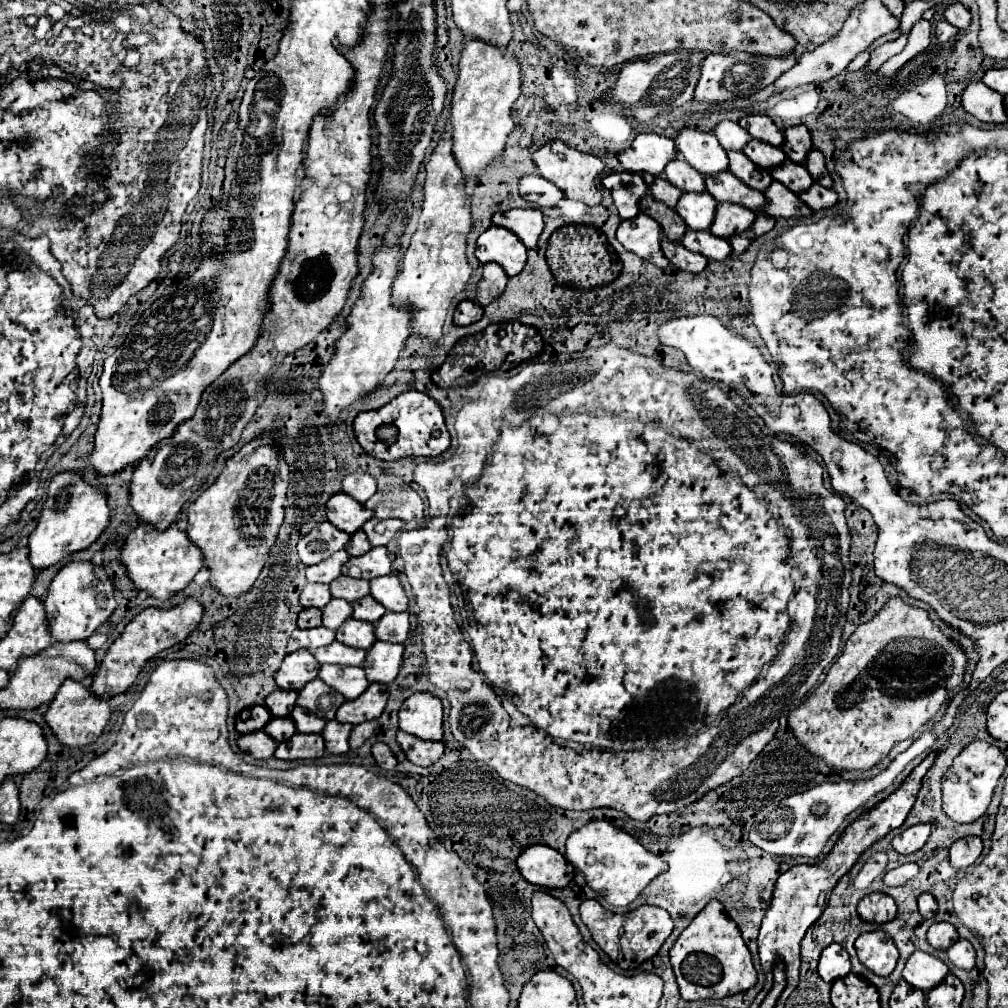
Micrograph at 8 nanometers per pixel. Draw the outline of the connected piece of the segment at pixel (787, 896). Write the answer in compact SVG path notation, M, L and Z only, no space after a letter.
M936 751L934 753L930 753L906 779L904 779L904 783L894 791L894 793L890 793L884 801L880 801L878 805L874 805L868 813L864 813L864 815L860 815L856 821L852 821L846 829L844 829L844 833L840 835L840 839L836 841L836 845L832 847L832 851L822 859L822 861L818 861L818 863L812 863L812 865L794 865L794 867L790 867L786 873L782 873L780 875L780 879L776 881L776 885L774 885L774 893L772 893L772 901L770 901L770 907L768 907L768 911L766 911L766 915L764 915L764 921L762 921L762 927L760 927L760 935L758 935L758 949L760 949L760 965L764 965L764 971L766 971L766 975L768 975L768 981L772 979L772 975L770 975L770 969L768 967L774 967L774 963L776 963L776 959L782 959L784 961L784 965L786 965L786 977L788 977L788 989L786 989L786 995L788 995L788 991L792 991L796 985L798 985L798 969L800 969L800 941L802 941L802 937L804 937L804 933L806 933L806 929L822 915L822 911L824 911L824 907L828 905L828 899L830 899L830 893L832 893L832 889L834 889L834 885L838 883L838 879L840 877L844 877L850 869L852 869L852 865L856 863L856 859L872 845L872 843L876 843L878 839L882 839L888 831L892 831L892 829L896 829L896 827L900 827L902 823L904 823L904 819L908 817L908 813L910 813L910 809L912 809L912 805L914 805L914 801L916 801L916 795L918 795L918 791L920 791L920 785L922 785L922 779L924 779L924 775L926 775L926 771L932 767L932 763L934 763L934 759L936 759Z

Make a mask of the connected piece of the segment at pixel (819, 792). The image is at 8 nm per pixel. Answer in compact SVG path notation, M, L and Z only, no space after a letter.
M966 689L960 691L950 703L948 703L948 709L944 713L944 717L926 733L922 733L904 753L900 753L884 771L880 771L876 777L872 779L864 779L864 781L836 781L836 783L822 783L822 785L816 785L804 793L796 793L796 795L790 795L786 799L780 801L780 805L762 821L762 823L756 823L748 835L750 843L760 847L762 851L766 853L772 853L772 855L786 855L786 857L798 857L798 855L804 855L804 857L812 857L816 859L820 853L822 853L822 847L826 845L826 841L830 839L830 835L838 829L838 825L846 819L846 815L850 815L852 811L856 811L858 807L862 807L872 795L876 795L878 791L884 791L888 785L892 785L892 781L902 773L902 769L914 759L918 757L922 751L930 749L934 739L944 733L952 721L954 721L954 715L956 715L956 709L958 705L966 699Z

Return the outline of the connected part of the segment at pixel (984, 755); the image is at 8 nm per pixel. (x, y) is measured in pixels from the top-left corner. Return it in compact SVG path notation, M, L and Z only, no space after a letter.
M972 741L962 749L954 759L952 767L942 777L942 809L956 823L972 823L980 819L992 799L992 793L998 785L998 779L1006 767L1004 753L986 741Z

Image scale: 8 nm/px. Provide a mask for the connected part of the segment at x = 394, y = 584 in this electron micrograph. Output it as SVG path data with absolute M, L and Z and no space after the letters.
M384 575L370 581L370 595L382 603L388 611L406 611L408 597L396 575Z

